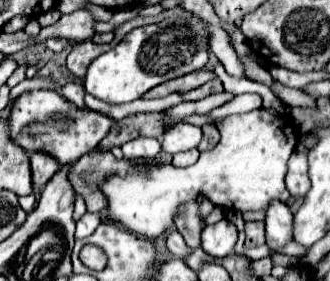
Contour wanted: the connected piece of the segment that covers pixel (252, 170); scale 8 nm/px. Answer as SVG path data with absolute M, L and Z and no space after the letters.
M255 109L243 115L225 117L217 129L221 131L221 141L211 151L201 153L199 161L191 167L177 169L171 163L165 163L147 175L111 175L101 185L101 191L109 199L111 219L129 231L155 239L173 227L175 209L189 199L197 199L199 195L205 195L217 207L231 207L239 213L267 209L273 201L287 203L291 197L289 189L285 187L287 159L291 157L299 137L293 123L283 115Z

